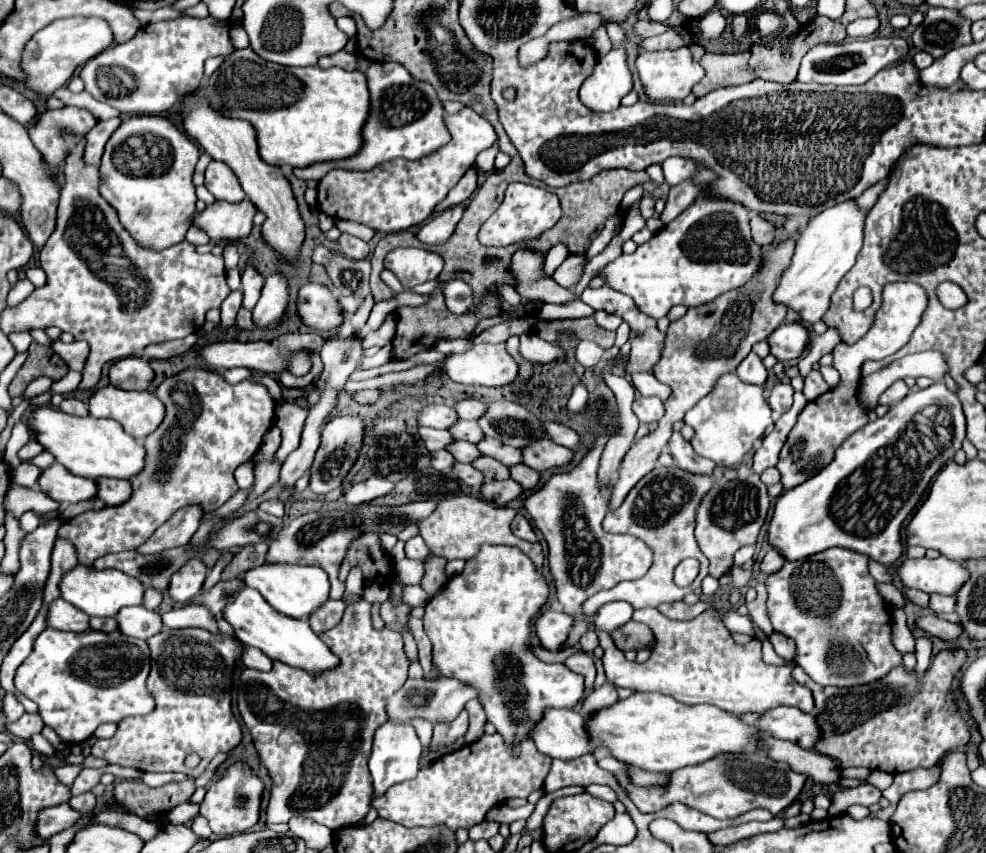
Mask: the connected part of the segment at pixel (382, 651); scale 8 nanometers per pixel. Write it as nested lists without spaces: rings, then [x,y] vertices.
[[[361,599],[347,607],[341,623],[327,631],[327,635],[321,635],[321,639],[341,659],[341,665],[335,671],[315,677],[303,673],[303,669],[275,661],[269,673],[245,667],[239,675],[237,709],[273,779],[267,823],[287,823],[291,817],[301,815],[335,830],[357,824],[371,809],[373,783],[367,761],[371,755],[373,733],[387,721],[385,701],[407,681],[409,659],[403,649],[403,637],[387,627],[375,629],[371,625],[371,605]]]

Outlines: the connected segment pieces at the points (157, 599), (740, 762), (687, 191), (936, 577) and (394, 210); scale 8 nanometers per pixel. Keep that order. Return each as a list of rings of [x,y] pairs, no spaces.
[[[149,588],[144,593],[144,606],[149,610],[155,610],[162,602],[163,595],[157,589]]]
[[[765,753],[719,755],[719,759],[709,759],[707,763],[679,769],[677,773],[671,775],[671,783],[667,787],[645,789],[645,787],[635,787],[629,781],[627,791],[631,795],[631,801],[643,813],[655,813],[667,803],[681,801],[715,819],[733,819],[757,807],[769,809],[773,815],[779,815],[799,797],[805,781],[807,775],[795,773],[787,763],[773,761]]]
[[[689,179],[672,187],[669,191],[665,209],[660,215],[664,225],[675,219],[681,211],[685,211],[685,207],[689,207],[691,201],[695,201],[697,193],[701,193],[701,189],[695,187],[693,181]]]
[[[939,555],[937,559],[907,559],[899,567],[899,577],[905,587],[921,589],[925,593],[955,595],[969,579],[965,565]]]
[[[469,107],[455,115],[447,115],[447,129],[453,135],[451,143],[417,161],[391,159],[369,171],[331,169],[317,185],[319,209],[329,217],[357,221],[383,233],[395,233],[423,223],[437,203],[445,199],[449,189],[475,165],[475,157],[497,141],[491,123]]]

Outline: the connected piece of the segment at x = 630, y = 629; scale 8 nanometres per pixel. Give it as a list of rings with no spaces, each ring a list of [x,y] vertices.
[[[629,621],[627,625],[615,629],[613,633],[613,641],[621,651],[637,651],[637,649],[647,649],[655,643],[655,635],[653,631],[637,621]]]

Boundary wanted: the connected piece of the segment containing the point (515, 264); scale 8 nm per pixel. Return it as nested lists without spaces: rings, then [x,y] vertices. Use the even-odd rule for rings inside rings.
[[[517,249],[511,255],[509,271],[515,279],[515,291],[523,299],[545,301],[545,303],[567,303],[575,299],[573,291],[559,287],[553,277],[545,273],[545,255],[533,249]]]

